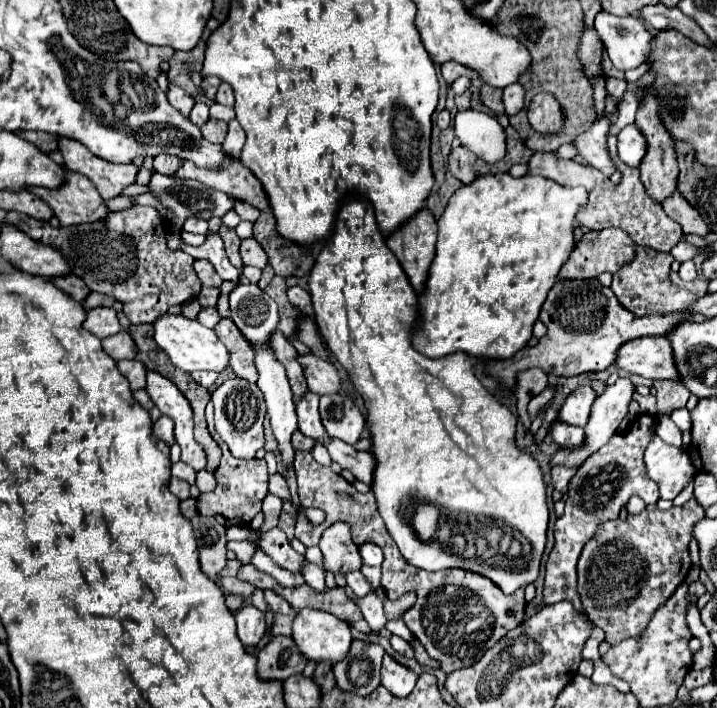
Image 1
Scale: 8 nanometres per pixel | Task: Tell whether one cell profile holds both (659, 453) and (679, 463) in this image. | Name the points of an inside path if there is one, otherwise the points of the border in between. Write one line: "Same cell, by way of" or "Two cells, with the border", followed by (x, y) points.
Same cell, by way of (671, 467)

